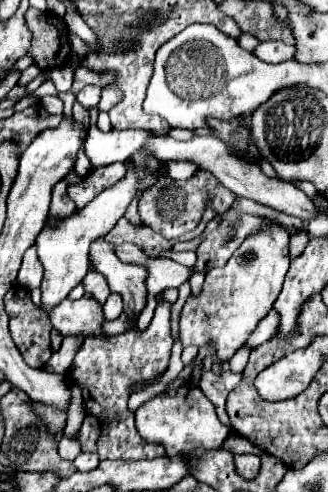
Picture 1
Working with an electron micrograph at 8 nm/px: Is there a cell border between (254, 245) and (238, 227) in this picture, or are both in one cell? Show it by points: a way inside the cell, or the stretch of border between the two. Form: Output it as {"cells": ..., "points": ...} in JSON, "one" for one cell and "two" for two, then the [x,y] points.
{"cells":"two","points":[[206,273],[208,269],[225,266],[235,253],[235,250],[240,248],[241,244],[249,236],[261,233],[265,228],[273,226],[285,229]]}

